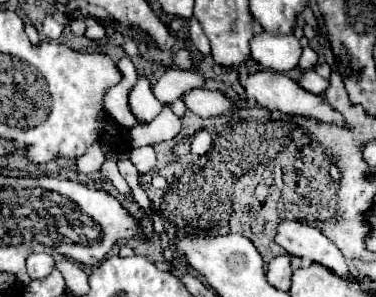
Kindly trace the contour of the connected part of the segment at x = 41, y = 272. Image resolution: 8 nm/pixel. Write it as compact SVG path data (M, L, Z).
M35 253L27 259L27 273L31 279L45 279L55 267L55 259L47 253Z

